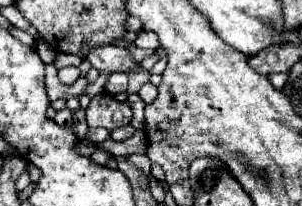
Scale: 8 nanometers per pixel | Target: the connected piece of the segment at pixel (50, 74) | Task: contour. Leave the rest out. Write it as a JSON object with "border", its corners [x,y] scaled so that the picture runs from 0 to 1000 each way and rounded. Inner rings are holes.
{"border":[[[175,306],[156,316],[156,461],[169,490],[182,490],[195,471],[222,471],[222,432],[202,413],[202,393],[189,374],[189,335]]]}

